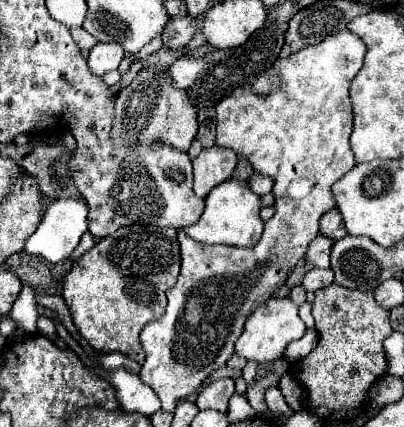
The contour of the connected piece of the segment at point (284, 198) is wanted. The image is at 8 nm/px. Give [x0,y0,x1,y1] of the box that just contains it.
[139,29,365,411]

